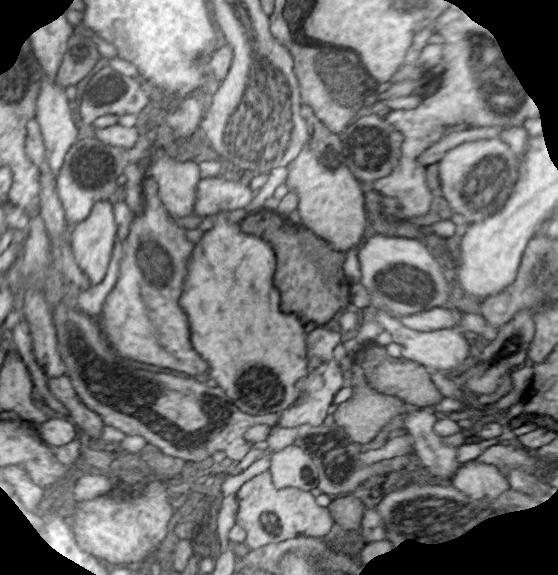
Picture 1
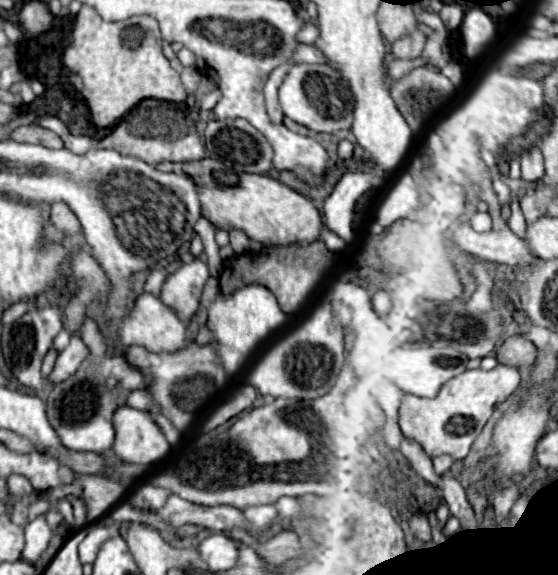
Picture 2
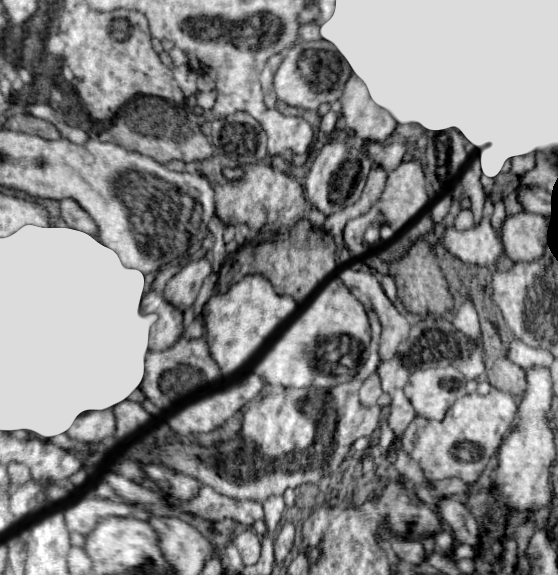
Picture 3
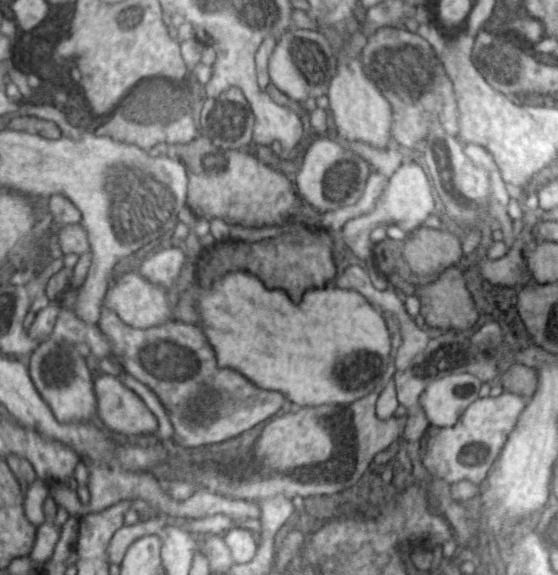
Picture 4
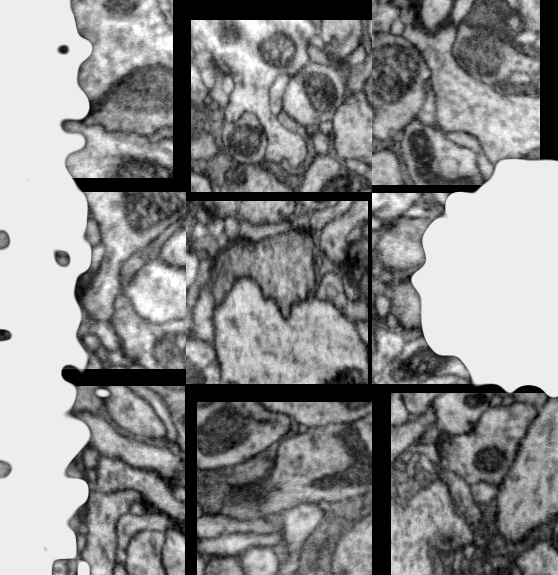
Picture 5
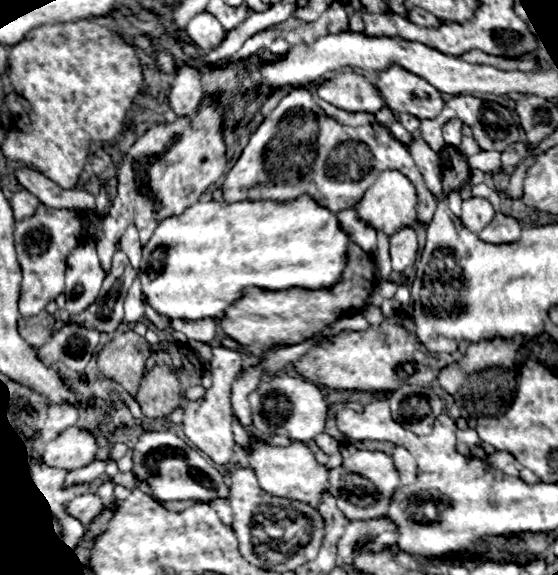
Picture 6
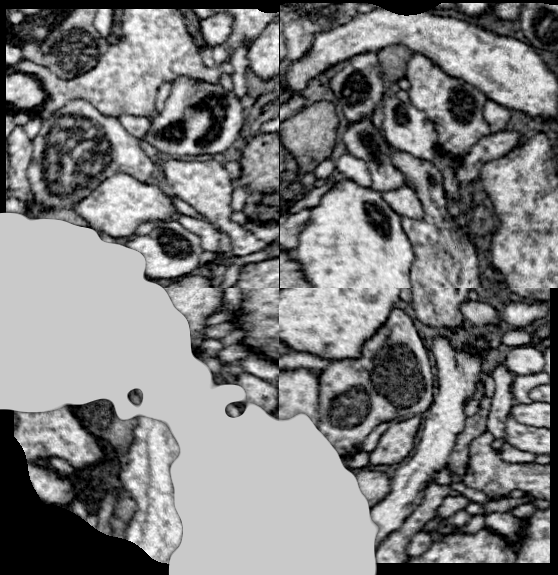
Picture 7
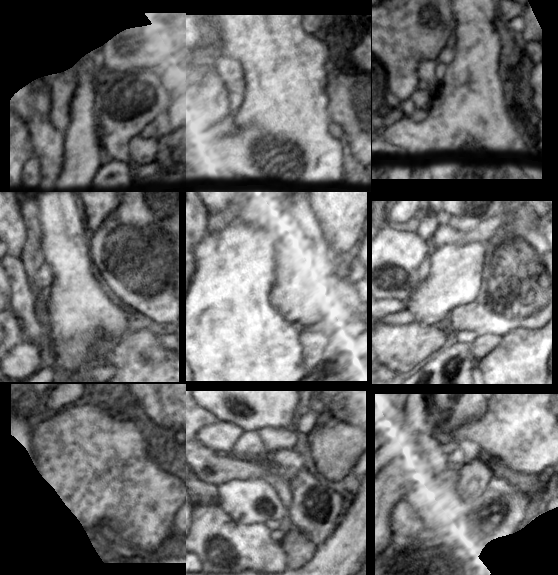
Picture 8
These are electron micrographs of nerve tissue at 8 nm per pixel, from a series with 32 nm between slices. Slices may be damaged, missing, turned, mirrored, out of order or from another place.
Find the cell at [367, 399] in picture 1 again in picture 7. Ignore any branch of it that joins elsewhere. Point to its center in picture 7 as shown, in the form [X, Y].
[312, 133]

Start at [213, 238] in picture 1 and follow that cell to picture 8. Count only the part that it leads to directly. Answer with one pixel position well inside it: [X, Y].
[242, 356]

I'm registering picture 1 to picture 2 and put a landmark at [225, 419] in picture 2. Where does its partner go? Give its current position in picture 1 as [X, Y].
[161, 365]

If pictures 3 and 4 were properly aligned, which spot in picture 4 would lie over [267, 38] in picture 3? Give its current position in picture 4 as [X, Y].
[264, 17]

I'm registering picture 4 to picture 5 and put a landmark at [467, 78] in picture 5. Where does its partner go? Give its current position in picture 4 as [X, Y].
[486, 86]

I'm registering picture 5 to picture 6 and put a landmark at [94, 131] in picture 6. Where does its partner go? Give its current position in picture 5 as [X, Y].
[396, 509]

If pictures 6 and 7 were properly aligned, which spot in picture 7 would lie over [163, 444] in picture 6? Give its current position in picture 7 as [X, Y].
[219, 132]

